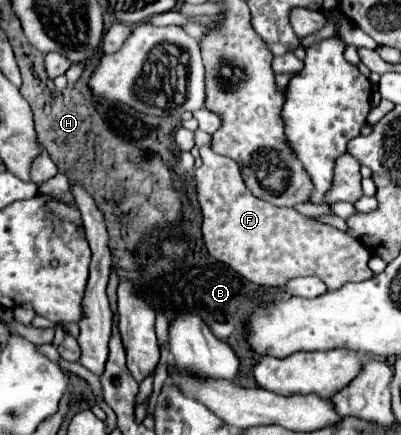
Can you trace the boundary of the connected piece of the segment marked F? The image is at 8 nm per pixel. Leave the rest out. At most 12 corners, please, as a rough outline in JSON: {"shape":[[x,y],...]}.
{"shape":[[200,147],[202,237],[262,287],[366,281],[362,243],[254,197]]}

